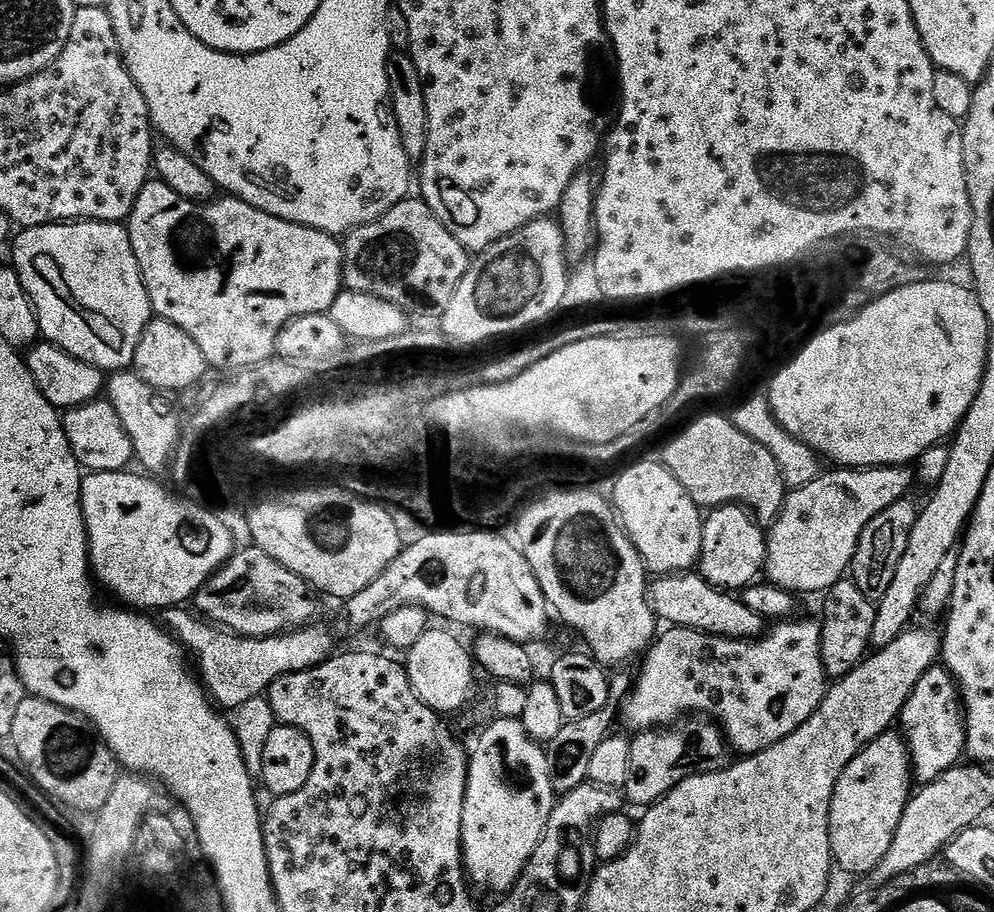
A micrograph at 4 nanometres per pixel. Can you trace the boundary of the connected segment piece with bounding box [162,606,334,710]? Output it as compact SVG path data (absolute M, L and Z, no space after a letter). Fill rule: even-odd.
M184 606L165 608L162 623L194 657L199 679L209 697L224 710L237 708L242 706L242 702L250 702L250 698L265 695L280 676L318 666L329 660L334 652L332 636L324 628L309 626L279 636L237 636L188 610Z

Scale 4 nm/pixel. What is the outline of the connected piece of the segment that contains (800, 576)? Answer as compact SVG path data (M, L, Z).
M908 466L840 468L832 471L836 472L825 471L816 476L814 482L789 491L778 518L766 532L768 549L762 572L767 583L777 584L779 588L784 588L793 594L827 593L829 588L833 588L838 581L845 579L846 573L851 569L856 547L862 538L862 530L866 530L868 523L878 514L882 514L882 510L889 508L895 500L905 499L909 495L908 487L914 484L914 472Z

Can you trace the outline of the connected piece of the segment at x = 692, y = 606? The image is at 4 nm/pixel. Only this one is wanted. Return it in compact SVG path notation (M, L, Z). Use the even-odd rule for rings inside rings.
M695 571L678 572L662 576L651 581L648 601L652 610L665 625L678 628L693 628L711 636L721 636L727 640L750 640L759 637L765 631L766 621L763 616L754 614L743 599L731 596L731 591L723 592L715 588L708 580L695 576Z

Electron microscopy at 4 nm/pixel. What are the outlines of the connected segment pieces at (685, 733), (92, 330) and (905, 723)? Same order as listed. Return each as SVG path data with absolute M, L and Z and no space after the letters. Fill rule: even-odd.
M681 718L663 728L640 730L631 737L630 774L622 789L627 803L647 810L686 778L719 772L730 760L730 749L720 725L708 718Z
M73 220L26 228L15 233L11 246L11 267L16 269L18 278L22 278L22 286L32 299L40 323L40 335L47 343L57 344L66 350L66 354L99 368L105 374L122 372L135 365L138 342L142 342L142 334L154 319L154 313L140 263L123 223Z
M934 666L926 670L922 678L918 678L918 686L914 686L910 698L906 698L906 706L900 712L898 728L908 746L908 758L912 761L912 775L917 785L923 786L934 782L939 776L946 774L946 770L957 767L965 759L964 709L956 680L949 674L947 668Z

